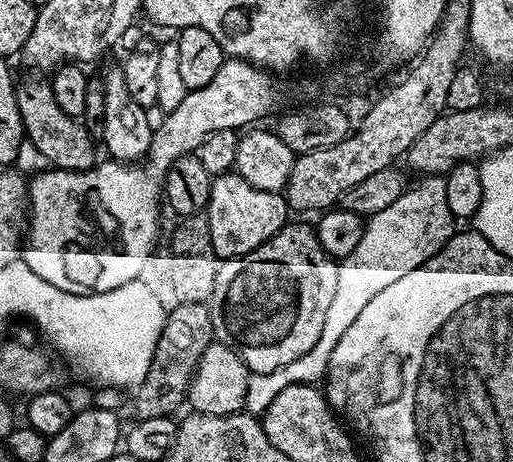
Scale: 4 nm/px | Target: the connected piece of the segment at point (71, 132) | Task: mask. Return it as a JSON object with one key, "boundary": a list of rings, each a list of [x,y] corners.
{"boundary":[[[30,78],[34,79],[26,79],[23,83],[21,80],[16,87],[16,101],[22,118],[22,129],[28,143],[31,143],[50,162],[47,164],[51,168],[59,171],[87,171],[90,167],[95,166],[94,143],[96,147],[96,139],[95,136],[94,139],[90,136],[91,128],[85,122],[68,117],[68,113],[64,113],[64,109],[60,109],[60,105],[56,105],[56,97],[52,97],[52,89],[45,78]]]}

